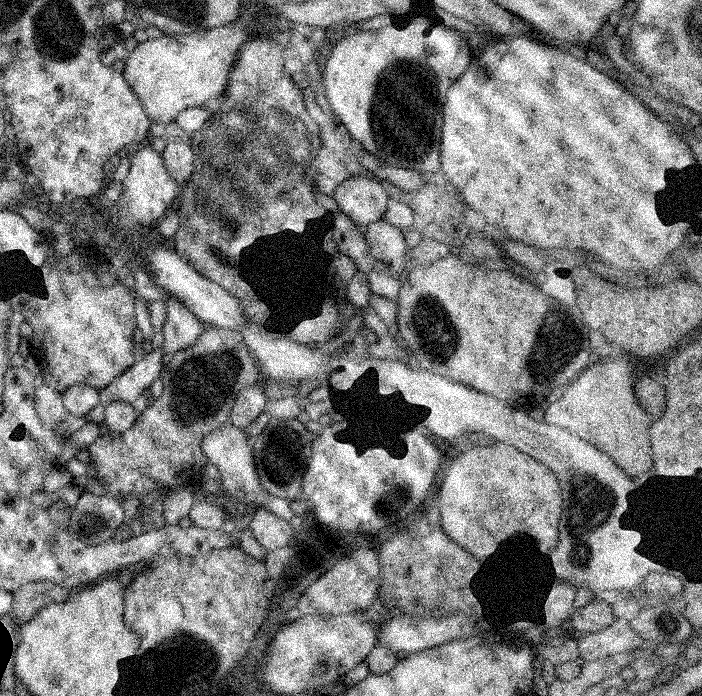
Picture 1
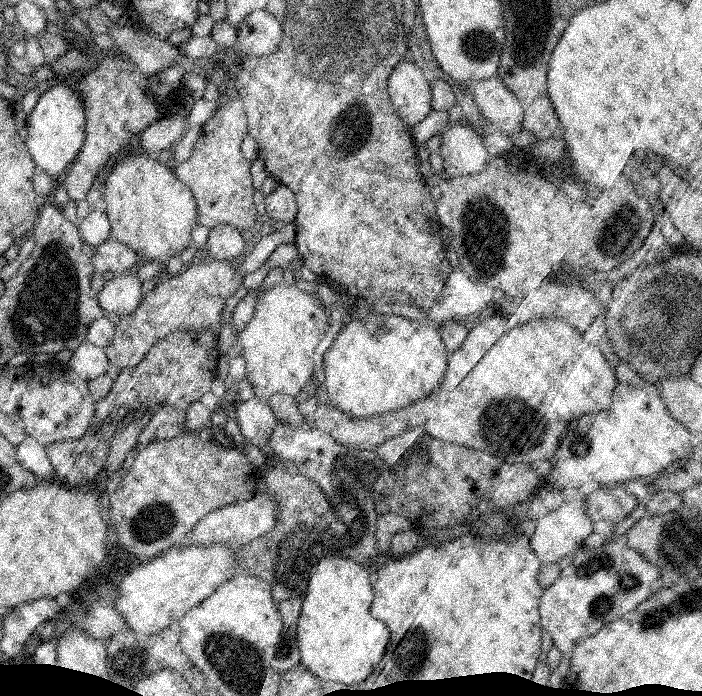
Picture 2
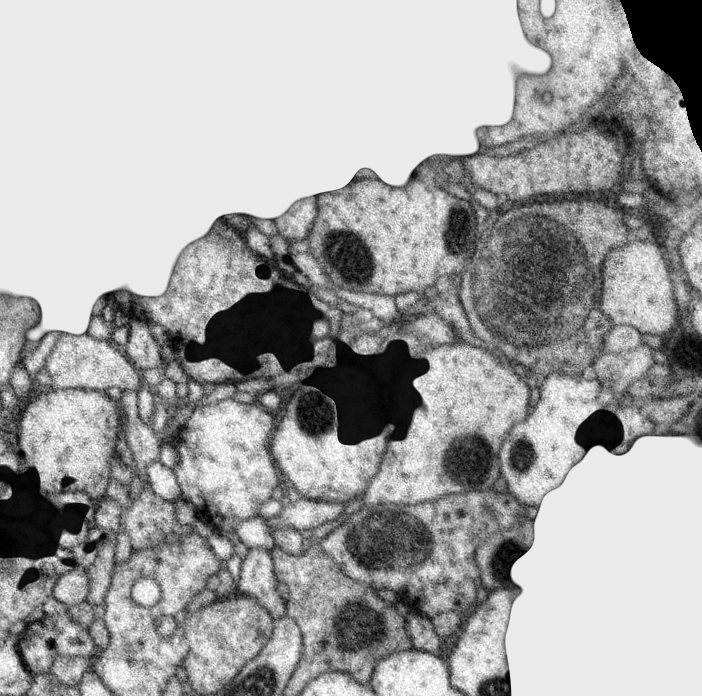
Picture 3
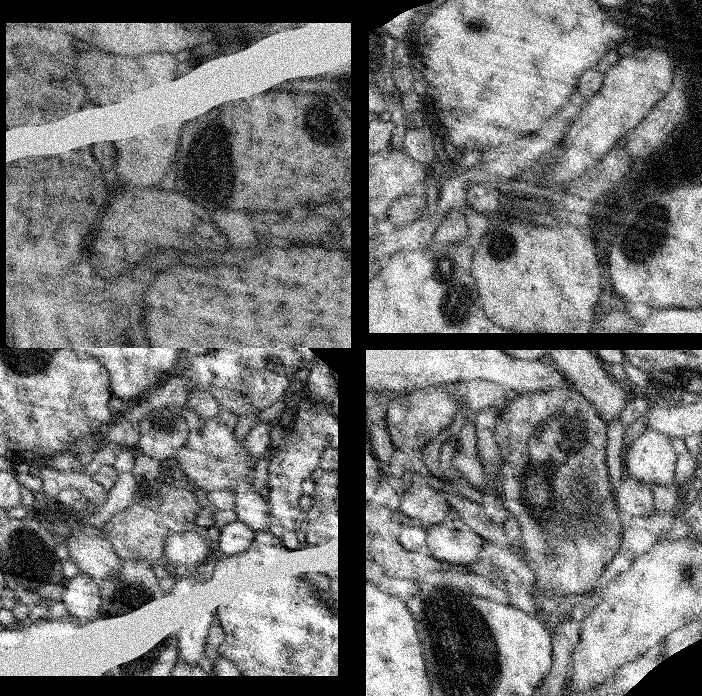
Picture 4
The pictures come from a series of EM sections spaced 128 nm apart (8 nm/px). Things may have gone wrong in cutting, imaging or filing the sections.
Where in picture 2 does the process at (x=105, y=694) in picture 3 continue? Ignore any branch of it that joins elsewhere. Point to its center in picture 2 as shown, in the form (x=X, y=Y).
(x=33, y=456)

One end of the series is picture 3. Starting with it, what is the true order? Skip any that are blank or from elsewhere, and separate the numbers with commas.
3, 2, 1, 4

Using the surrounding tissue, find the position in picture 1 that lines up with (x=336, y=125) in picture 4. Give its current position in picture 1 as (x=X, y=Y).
(x=426, y=327)

